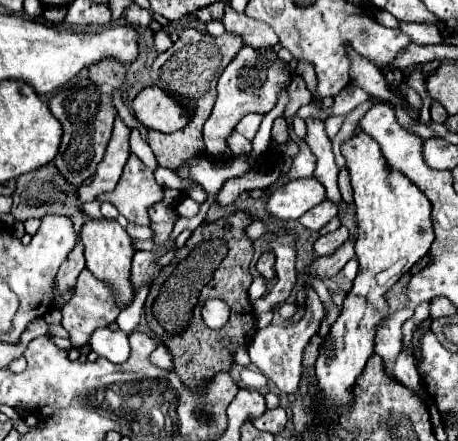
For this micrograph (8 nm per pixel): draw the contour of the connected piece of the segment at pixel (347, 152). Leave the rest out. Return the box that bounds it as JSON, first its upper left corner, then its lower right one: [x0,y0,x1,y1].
[315,129,435,411]

